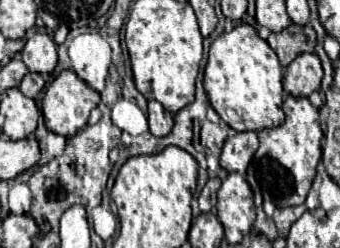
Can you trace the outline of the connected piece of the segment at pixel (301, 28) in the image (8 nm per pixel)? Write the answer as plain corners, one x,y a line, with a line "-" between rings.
291,23
287,29
279,33
271,33
267,43
277,53
281,67
287,67
299,53
315,51
315,29
311,25

